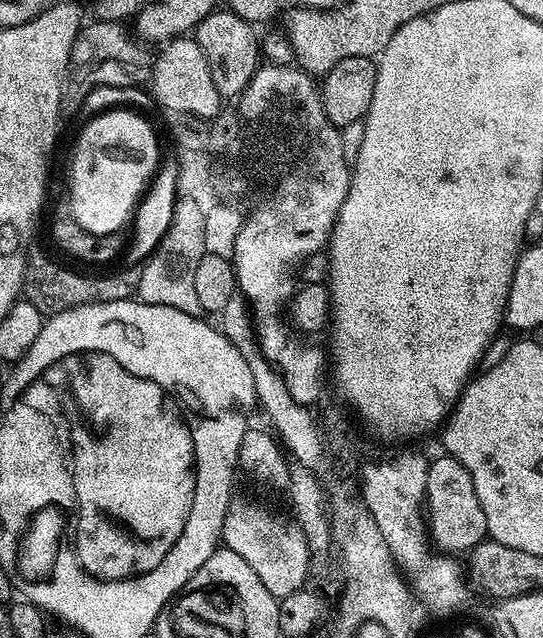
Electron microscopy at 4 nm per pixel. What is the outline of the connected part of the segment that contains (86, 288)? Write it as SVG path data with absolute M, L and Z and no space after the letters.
M31 256L28 261L24 282L25 296L43 315L53 315L68 311L72 307L84 307L92 303L112 303L129 301L137 294L141 268L127 267L119 273L110 273L107 277L93 277L90 273L77 273L50 257Z

